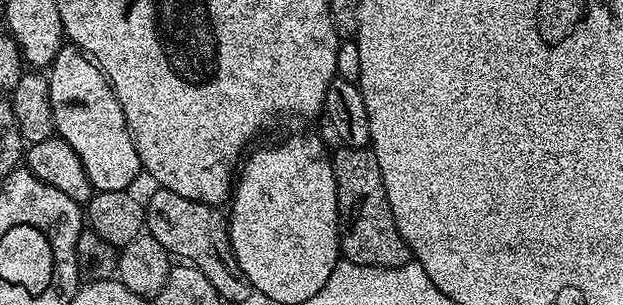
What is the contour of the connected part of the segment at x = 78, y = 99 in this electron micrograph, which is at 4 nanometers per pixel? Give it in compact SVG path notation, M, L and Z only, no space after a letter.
M64 45L50 65L47 84L58 138L64 139L73 153L81 157L92 188L95 191L127 191L130 183L141 175L139 154L115 91L99 64L78 47Z

